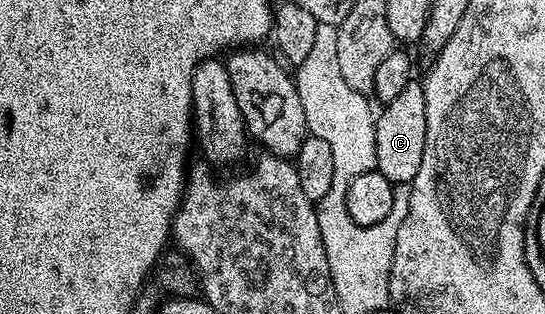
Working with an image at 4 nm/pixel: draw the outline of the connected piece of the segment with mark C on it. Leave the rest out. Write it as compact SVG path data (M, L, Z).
M411 79L408 87L396 95L396 99L385 102L381 106L374 122L376 131L376 163L379 173L384 174L389 181L395 183L409 183L414 180L416 171L420 171L420 159L424 159L424 135L426 134L426 108L424 107L423 82L418 79Z

